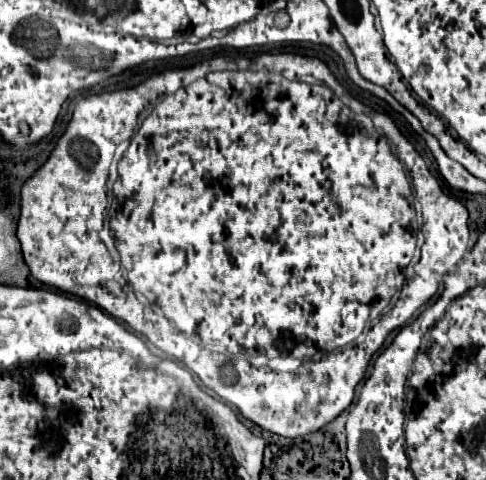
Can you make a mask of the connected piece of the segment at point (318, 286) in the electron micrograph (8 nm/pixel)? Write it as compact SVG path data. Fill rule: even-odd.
M266 52L266 53L261 53L261 54L260 54L260 55L259 55L259 56L258 56L258 57L257 57L257 59L256 59L256 61L255 61L255 62L253 62L253 64L254 64L254 66L255 66L255 68L254 68L254 70L246 70L246 69L251 69L251 62L246 62L246 60L248 60L248 59L247 59L247 58L246 58L246 57L245 57L245 56L240 56L240 57L239 57L239 60L235 60L235 59L230 59L230 58L228 58L228 57L224 57L224 56L217 56L217 57L215 57L215 58L213 58L213 59L212 59L212 60L211 60L211 61L210 61L210 62L209 62L209 63L210 63L210 64L209 64L209 68L210 68L210 71L211 71L211 74L207 74L207 76L205 76L205 78L199 78L199 80L195 80L195 82L193 82L193 84L189 84L189 86L183 86L183 88L179 88L179 90L177 90L177 92L173 92L173 94L167 94L167 96L165 96L165 98L163 98L163 102L159 102L159 104L157 104L157 106L153 106L153 110L151 110L151 114L149 114L149 116L147 116L147 118L145 118L145 120L143 120L143 124L141 124L141 126L139 126L139 128L137 128L137 132L135 132L135 134L133 134L133 136L131 136L131 130L133 130L133 128L135 128L135 122L137 122L137 116L139 116L139 112L141 112L141 110L143 110L143 108L145 108L145 106L147 106L147 104L155 104L155 98L159 98L159 94L165 94L165 92L169 92L169 90L167 90L167 78L165 78L165 76L167 76L167 74L165 74L165 72L163 72L163 74L155 74L155 76L151 76L151 78L147 78L147 80L145 80L145 82L141 82L141 84L139 84L139 86L133 86L133 88L125 88L125 90L119 90L119 92L101 92L101 94L89 94L89 96L83 96L83 98L81 98L81 100L79 100L79 102L77 102L77 104L75 104L75 110L73 110L73 116L71 116L71 120L69 120L69 126L67 126L67 130L65 130L65 132L63 132L63 136L61 136L61 138L59 138L59 140L57 140L57 146L55 146L55 148L53 148L53 152L51 152L51 154L49 154L49 158L47 158L47 162L45 162L45 164L43 164L43 166L41 166L41 168L39 168L39 170L35 170L35 174L33 174L33 176L31 176L31 178L29 178L29 180L27 180L27 182L25 182L25 184L23 184L23 188L21 188L21 218L19 218L19 226L17 226L17 236L19 236L19 240L21 240L21 248L23 248L23 256L25 256L25 262L27 262L27 266L29 266L29 270L31 270L31 274L33 274L33 276L35 276L35 278L37 278L37 280L39 280L39 282L43 282L43 284L47 284L47 286L53 286L53 288L59 288L59 290L63 290L63 292L69 292L69 294L75 294L75 296L79 296L79 298L83 298L83 300L87 300L87 302L93 302L93 304L95 304L95 306L99 306L99 308L101 308L101 310L105 310L105 312L107 312L107 314L111 314L111 316L113 316L113 318L119 318L119 320L123 320L123 322L127 322L127 324L129 324L129 328L131 328L131 330L135 330L135 332L137 332L137 334L143 334L143 336L145 336L145 338L147 338L147 340L149 340L149 342L151 342L151 344L155 344L155 346L157 346L157 348L159 348L159 350L163 350L163 352L165 352L165 354L167 354L167 356L171 356L171 358L175 358L175 360L179 360L179 362L183 362L183 364L185 364L185 366L187 366L187 368L189 368L189 370L191 370L191 372L195 372L195 374L197 374L197 376L199 376L199 380L201 380L201 382L203 382L203 384L205 384L205 386L207 386L207 388L209 388L209 390L211 390L211 392L215 392L215 394L217 394L217 396L219 396L219 398L221 398L221 400L225 400L225 402L227 402L227 404L231 404L231 406L235 406L235 408L237 408L237 410L239 410L239 412L241 412L241 414L243 414L243 416L245 416L245 418L247 418L247 420L251 420L251 422L255 422L255 424L257 424L257 426L261 426L261 428L263 428L263 430L267 430L267 432L273 432L273 434L279 434L279 436L285 436L285 438L297 438L297 436L305 436L305 434L311 434L311 432L315 432L315 430L319 430L319 428L323 428L323 426L325 426L325 424L329 424L329 422L331 422L331 420L335 420L335 418L337 418L337 416L339 416L339 414L341 414L341 412L343 412L343 410L345 410L345 408L347 408L347 406L349 406L349 404L351 404L351 400L353 400L353 392L355 392L355 386L357 386L357 384L359 384L359 380L361 380L361 378L363 378L363 376L365 376L365 372L367 372L367 366L369 366L369 360L371 360L371 356L373 356L373 354L375 354L375 352L377 352L377 350L379 350L379 348L381 348L381 344L383 344L383 340L385 340L385 338L387 338L387 334L389 334L389 332L393 332L393 330L395 330L395 328L401 328L401 326L403 326L403 324L405 324L405 322L409 322L409 320L411 320L411 316L413 316L413 314L415 314L415 312L417 312L417 310L419 310L419 308L421 308L421 306L423 306L423 304L427 304L427 300L431 300L431 296L433 296L433 294L435 294L435 292L437 292L437 288L439 288L439 280L441 280L441 276L443 276L443 274L447 274L447 272L449 272L449 270L453 270L453 269L454 269L454 268L455 268L455 267L456 267L456 266L458 266L458 264L459 264L459 263L460 263L460 262L462 262L462 261L463 261L463 259L464 259L464 256L465 256L465 255L464 255L464 254L465 254L465 250L467 250L467 242L469 242L469 226L467 226L467 220L469 220L469 212L467 212L467 208L465 208L465 205L463 205L463 203L462 203L462 201L461 201L461 200L455 200L455 198L451 198L451 196L447 196L447 194L445 194L445 192L443 192L443 190L441 190L441 186L439 186L439 182L437 182L437 178L435 178L435 176L433 176L433 174L431 174L431 172L429 172L429 168L427 168L427 166L425 166L425 162L423 162L423 158L421 158L421 156L419 156L419 154L417 154L417 152L415 152L415 150L407 150L407 152L403 152L403 156L401 156L401 158L403 158L403 162L405 162L405 164L407 164L407 168L409 168L409 172L411 172L411 178L413 178L413 184L415 184L415 192L417 192L417 198L419 198L419 202L421 202L421 204L419 204L419 203L415 203L415 202L417 202L417 201L415 201L415 196L413 196L413 190L411 190L411 189L412 189L412 183L411 183L411 178L410 178L410 177L409 177L409 176L410 176L410 175L409 175L409 174L408 174L408 172L407 172L407 170L406 170L406 168L405 168L405 165L404 165L404 163L403 163L403 162L402 162L402 161L401 161L401 160L399 160L399 158L398 158L398 156L397 156L397 154L396 154L396 151L395 151L395 148L393 148L393 146L392 146L392 145L391 145L391 144L390 144L390 143L389 143L389 142L387 142L387 138L385 138L385 136L383 136L383 134L379 134L379 132L377 132L377 130L375 130L375 126L373 126L373 122L371 122L371 121L372 121L372 119L371 119L371 116L369 116L369 114L368 114L368 112L366 112L366 113L362 113L362 114L355 114L355 112L353 112L353 110L351 110L351 108L349 108L349 106L347 106L347 104L349 104L349 92L347 92L347 90L345 90L345 88L343 88L343 86L341 86L341 84L339 84L339 82L338 82L338 80L337 80L337 78L335 78L335 76L333 76L333 74L331 74L331 72L329 72L329 68L327 68L327 64L325 64L325 62L321 62L321 60L320 60L320 59L318 59L318 58L314 58L314 57L307 57L307 56L303 56L303 55L299 55L299 54L294 54L294 53L286 53L286 52L278 52L278 53L276 53L276 54L273 54L273 53L269 53L269 52ZM303 76L315 76L315 78L319 78L319 80L321 80L321 82L323 82L323 84L327 84L327 86L329 86L329 88L327 88L327 86L323 86L323 84L307 84L307 82L299 82L299 78L303 78ZM127 138L131 138L131 142L129 142L129 148L127 148L127 150L125 150L125 152L123 152L123 156L121 156L121 160L119 160L119 166L117 166L117 172L119 172L119 178L117 178L117 182L115 182L115 184L113 184L113 204L111 204L111 210L109 210L109 212L111 212L111 218L109 218L109 226L111 226L111 236L113 236L113 240L115 240L115 248L117 248L117 252L119 252L119 258L121 258L121 264L120 264L120 262L116 262L116 263L117 263L117 264L118 264L118 265L121 265L121 267L120 267L120 270L113 270L113 258L111 258L111 254L109 254L109 250L107 250L107 248L105 248L105 244L103 244L103 242L101 242L101 238L99 238L99 230L101 230L101 228L103 228L103 222L105 222L105 206L107 206L107 198L105 198L105 194L107 194L107 188L105 188L105 180L107 180L107 174L109 174L109 166L111 166L111 160L113 160L113 154L115 154L115 148L117 148L117 146L119 146L119 142L121 142L121 140L127 140ZM273 184L275 184L275 190L273 190L273 192L271 192L271 196L263 196L263 194L269 194L269 192L265 192L265 190L267 190L267 188L271 188L271 186L273 186ZM418 205L421 205L421 206L423 206L423 236L425 236L425 244L423 244L423 248L421 248L421 260L419 260L419 264L417 264L417 266L415 266L415 276L413 276L413 280L411 280L411 282L409 282L409 284L407 284L407 286L405 286L405 288L403 288L403 292L401 292L401 298L399 298L399 302L397 302L397 304L395 304L395 306L393 306L393 310L391 310L391 312L389 312L389 314L387 314L387 316L383 316L383 318L381 318L381 322L379 322L379 324L377 324L377 326L373 326L373 328L371 328L371 334L367 334L367 340L365 340L365 342L363 342L363 344L357 344L357 346L355 346L355 348L353 348L353 350L343 350L343 352L341 352L341 354L329 354L329 352L335 352L335 350L339 350L339 348L345 348L345 346L351 346L351 344L355 344L355 340L357 340L357 338L359 338L359 336L361 336L361 334L363 334L363 328L365 328L365 326L367 326L367 324L369 324L369 322L373 322L373 320L375 320L375 318L377 318L377 316L379 316L379 314L381 314L381 312L383 312L383 308L385 308L385 306L387 306L387 304L389 304L389 302L391 302L391 298L393 298L393 294L395 294L395 292L397 292L397 290L401 290L401 286L404 286L404 285L405 285L405 284L406 284L406 281L407 281L407 279L406 279L406 277L405 277L405 269L406 269L406 268L407 268L407 266L409 266L409 262L411 262L411 258L413 258L413 254L415 254L415 244L417 244L417 231L419 231L419 230L421 230L421 227L422 227L422 221L421 221L421 220L419 220L419 218L417 218L417 211L418 211L418 210L419 210L419 209L418 209ZM323 354L329 354L329 356L327 356L327 360L317 360L317 358L321 358L321 356L323 356Z

